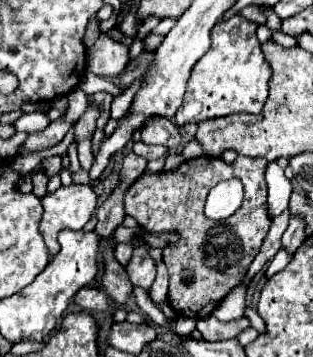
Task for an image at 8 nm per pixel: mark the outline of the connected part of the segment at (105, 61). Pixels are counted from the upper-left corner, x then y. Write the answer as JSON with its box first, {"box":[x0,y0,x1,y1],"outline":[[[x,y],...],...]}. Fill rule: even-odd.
{"box":[87,33,129,77],"outline":[[[101,33],[101,37],[89,49],[87,71],[99,77],[117,77],[125,71],[127,63],[129,63],[129,49],[109,39],[105,33]]]}

